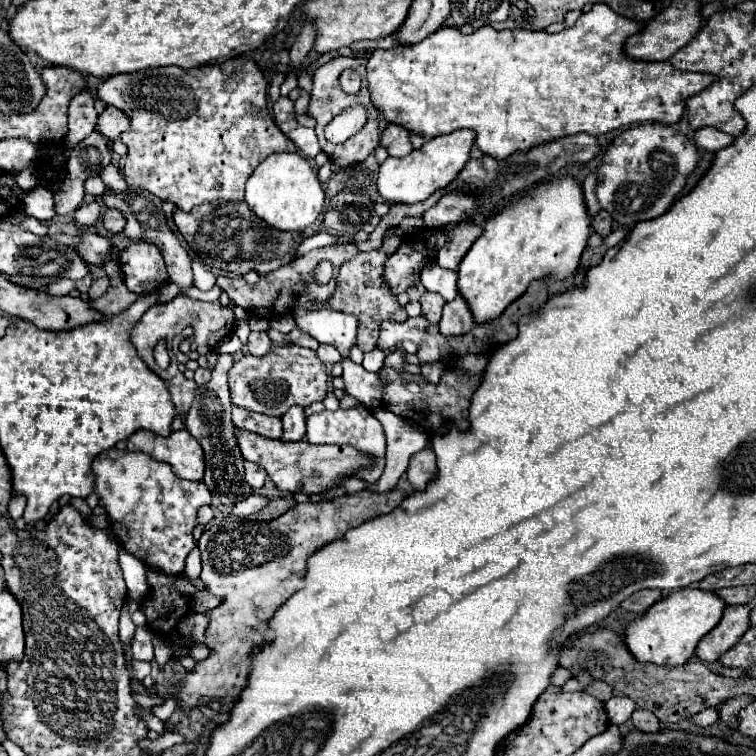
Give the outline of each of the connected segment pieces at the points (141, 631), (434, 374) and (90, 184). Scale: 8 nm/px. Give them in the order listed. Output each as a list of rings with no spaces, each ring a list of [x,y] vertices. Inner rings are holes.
[[[148,626],[136,628],[134,644],[132,644],[132,656],[134,656],[134,660],[146,660],[146,662],[152,662],[154,660],[152,636],[154,634],[152,634],[152,630],[148,630]]]
[[[430,363],[430,364],[423,364],[421,366],[422,369],[422,376],[428,382],[437,384],[441,378],[442,370],[444,370],[445,365],[442,363]]]
[[[100,176],[88,178],[88,182],[84,184],[84,188],[86,188],[86,194],[88,194],[88,196],[102,196],[102,194],[106,192],[106,184],[102,182]]]

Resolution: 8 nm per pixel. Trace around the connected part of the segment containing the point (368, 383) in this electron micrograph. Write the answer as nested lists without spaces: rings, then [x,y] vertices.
[[[350,358],[342,360],[342,366],[344,366],[342,378],[346,384],[344,386],[346,394],[358,398],[364,406],[368,406],[368,410],[380,408],[380,394],[384,388],[384,382],[380,380],[380,376],[354,364]]]

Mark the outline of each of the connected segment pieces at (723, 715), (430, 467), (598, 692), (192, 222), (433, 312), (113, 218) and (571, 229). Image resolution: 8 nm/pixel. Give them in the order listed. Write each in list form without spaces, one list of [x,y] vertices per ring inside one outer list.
[[[740,696],[740,698],[728,700],[728,702],[722,704],[722,708],[720,708],[720,720],[722,720],[728,728],[736,730],[738,712],[740,712],[744,706],[748,706],[748,702],[752,702],[752,700],[754,700],[754,696]]]
[[[424,448],[410,458],[408,466],[408,480],[414,490],[426,490],[426,486],[436,478],[436,454],[432,448]]]
[[[592,682],[590,686],[586,686],[586,692],[592,694],[594,698],[606,702],[612,698],[612,688],[606,684],[606,682]]]
[[[244,200],[224,204],[200,204],[190,212],[174,210],[174,224],[184,234],[194,252],[206,252],[206,266],[242,276],[250,270],[268,274],[296,260],[296,250],[302,244],[302,234],[282,232],[262,222]]]
[[[424,292],[420,298],[422,304],[422,316],[430,322],[430,324],[438,324],[440,316],[442,316],[442,306],[446,304],[446,300],[440,294],[434,292]]]
[[[108,208],[106,214],[104,214],[104,218],[102,218],[102,222],[104,222],[106,230],[110,230],[112,234],[122,232],[124,226],[126,226],[126,218],[124,218],[124,214],[122,214],[120,210],[116,210],[116,208]]]
[[[572,176],[538,186],[524,198],[508,202],[492,216],[482,236],[458,266],[458,294],[468,302],[476,324],[486,324],[520,298],[534,280],[564,280],[578,270],[590,236],[584,194]]]

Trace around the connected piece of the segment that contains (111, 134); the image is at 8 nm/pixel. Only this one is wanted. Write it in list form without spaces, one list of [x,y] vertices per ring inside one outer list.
[[[108,106],[96,122],[96,132],[100,132],[104,138],[116,142],[118,134],[122,134],[128,128],[128,116],[122,110],[116,110],[112,106]]]

